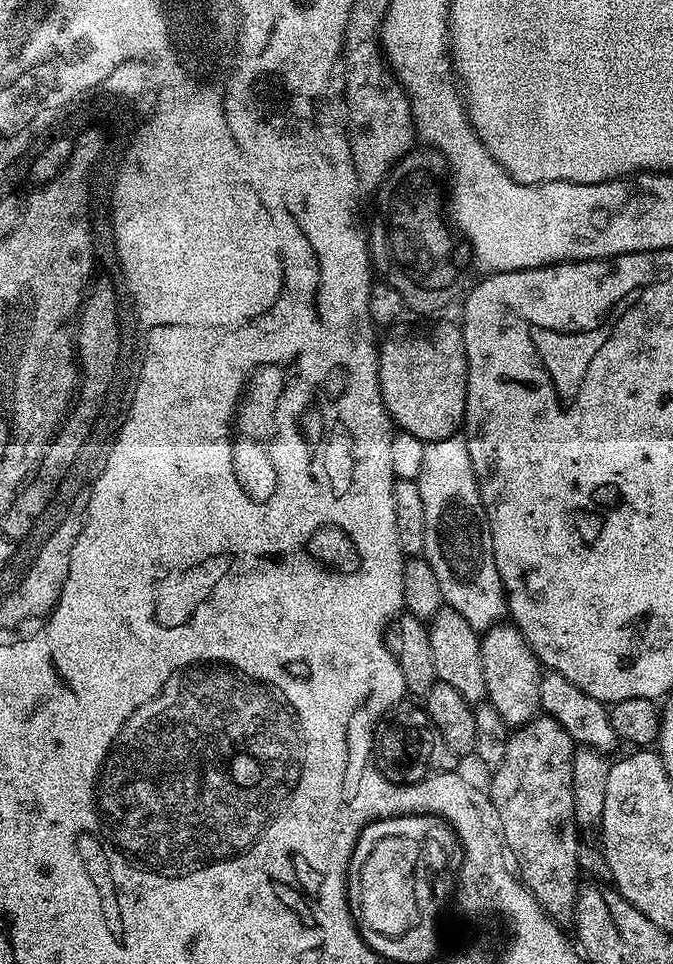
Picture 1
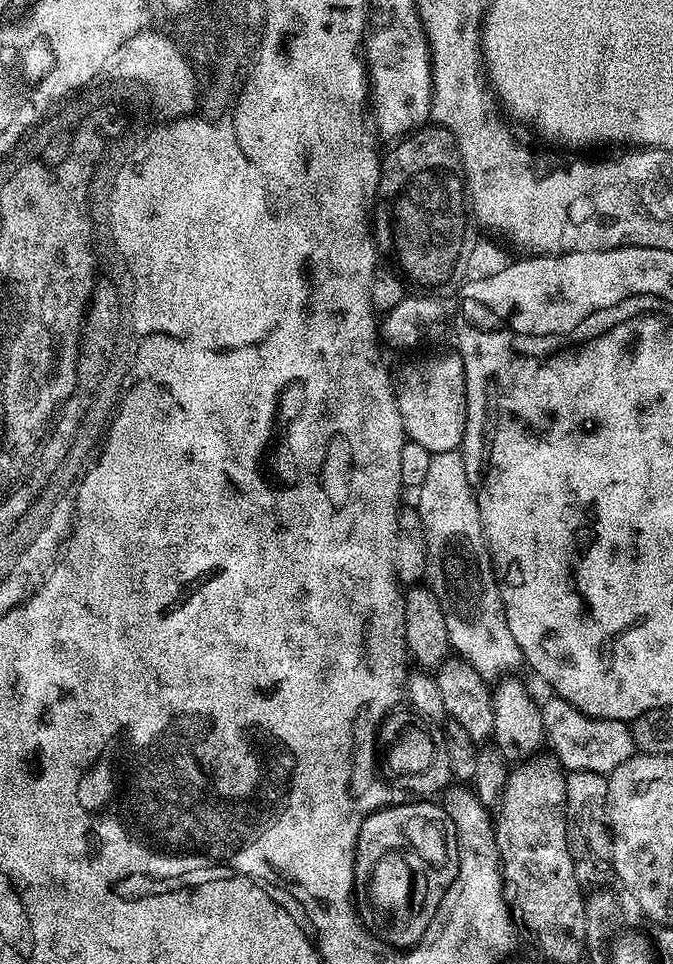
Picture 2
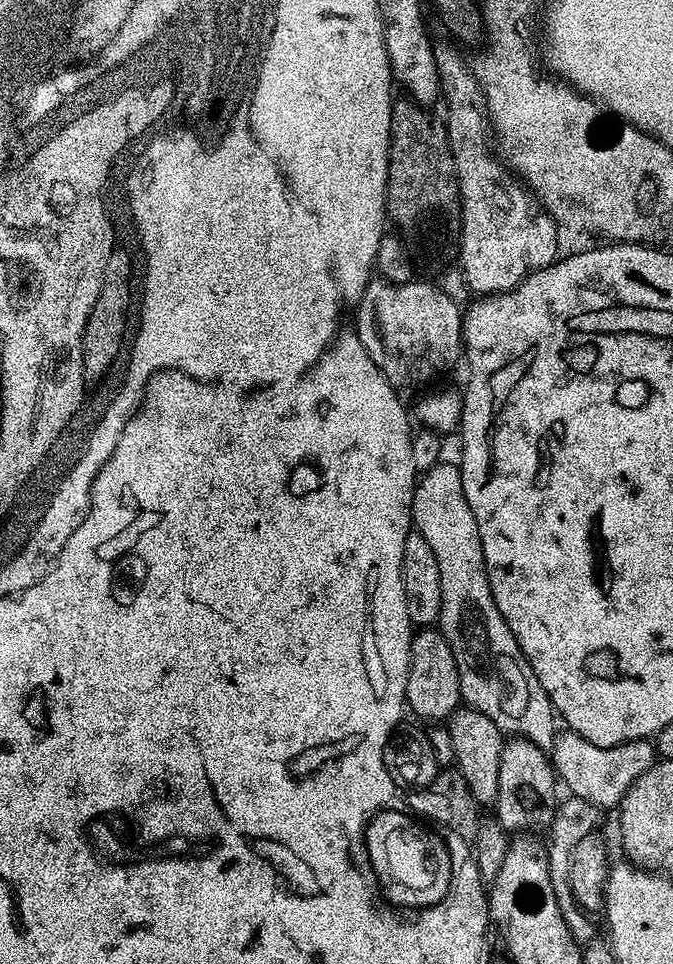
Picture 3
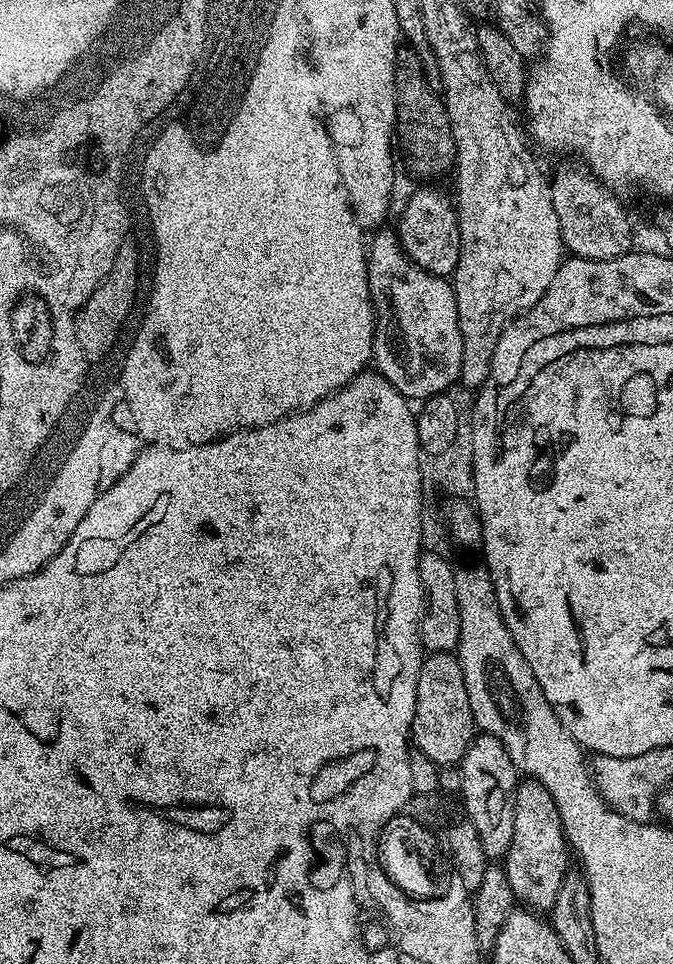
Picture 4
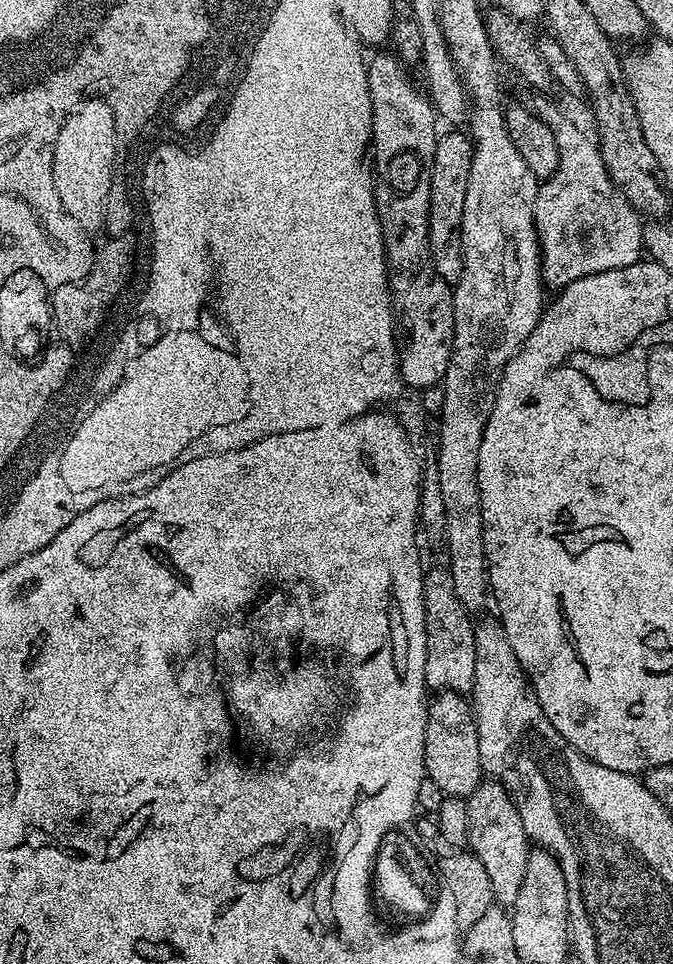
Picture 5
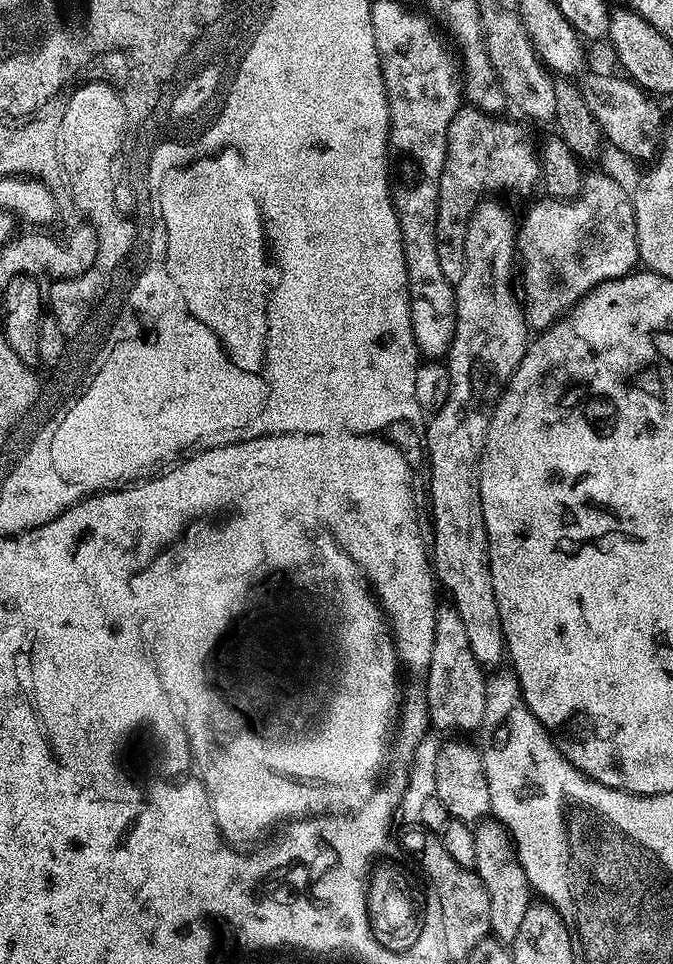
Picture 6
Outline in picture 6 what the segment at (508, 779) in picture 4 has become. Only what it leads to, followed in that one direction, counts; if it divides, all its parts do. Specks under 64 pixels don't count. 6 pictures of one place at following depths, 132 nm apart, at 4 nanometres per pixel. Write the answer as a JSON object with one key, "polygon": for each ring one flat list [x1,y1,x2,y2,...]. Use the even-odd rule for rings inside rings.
{"polygon":[[495,818,487,819,475,829,474,851,477,854,474,871,482,878,486,886,486,894,490,894,490,924,496,925,498,938,514,941,522,930,522,922,526,912,534,903,532,885,526,878,526,870,522,870,522,862,518,862,516,846,504,825]]}

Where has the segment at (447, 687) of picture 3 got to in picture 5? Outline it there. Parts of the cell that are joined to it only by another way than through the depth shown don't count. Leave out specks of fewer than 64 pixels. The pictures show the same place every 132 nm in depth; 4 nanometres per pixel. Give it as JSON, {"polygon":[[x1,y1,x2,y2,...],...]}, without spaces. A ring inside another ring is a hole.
{"polygon":[[436,692,431,697,424,718,424,770,445,796,468,795,482,779,478,754,478,730,471,703,458,692]]}

